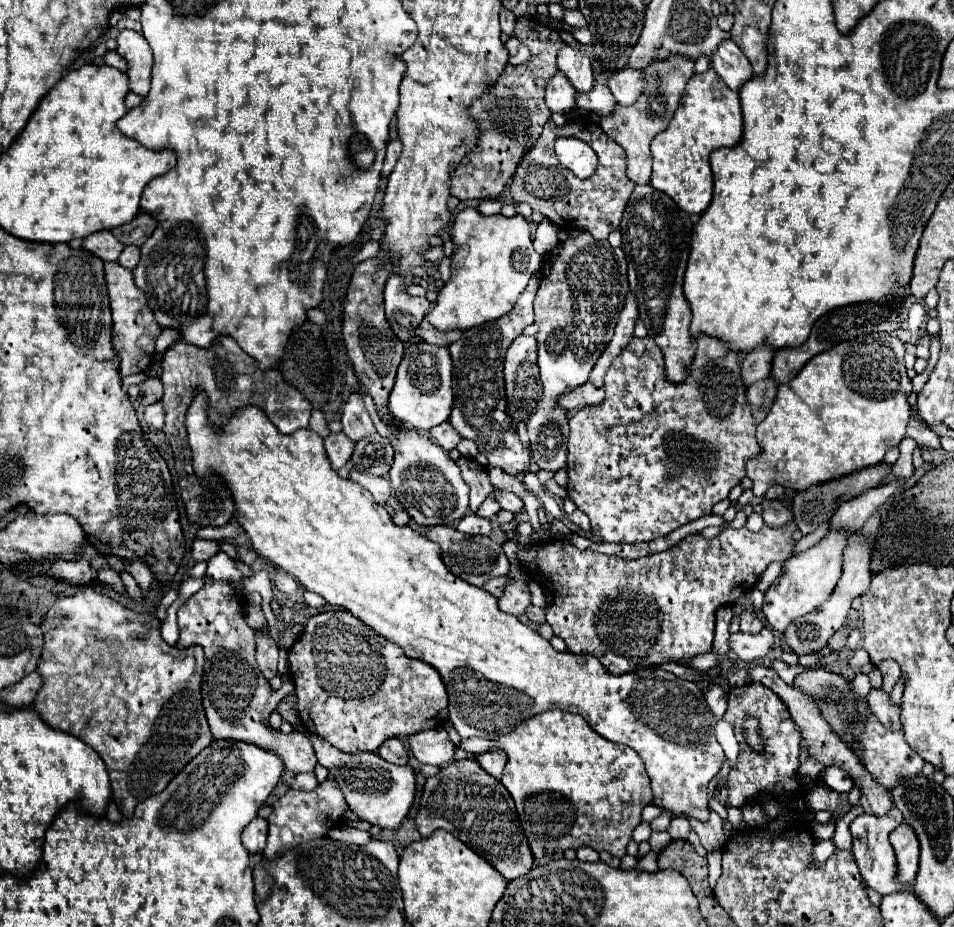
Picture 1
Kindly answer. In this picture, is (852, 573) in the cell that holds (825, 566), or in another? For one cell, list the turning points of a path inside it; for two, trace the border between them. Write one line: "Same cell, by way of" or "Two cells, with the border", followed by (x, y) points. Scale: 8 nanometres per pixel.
Two cells, with the border (802, 616), (810, 614), (813, 610), (819, 608), (833, 593), (843, 573), (844, 549), (848, 544), (849, 538), (854, 533)

